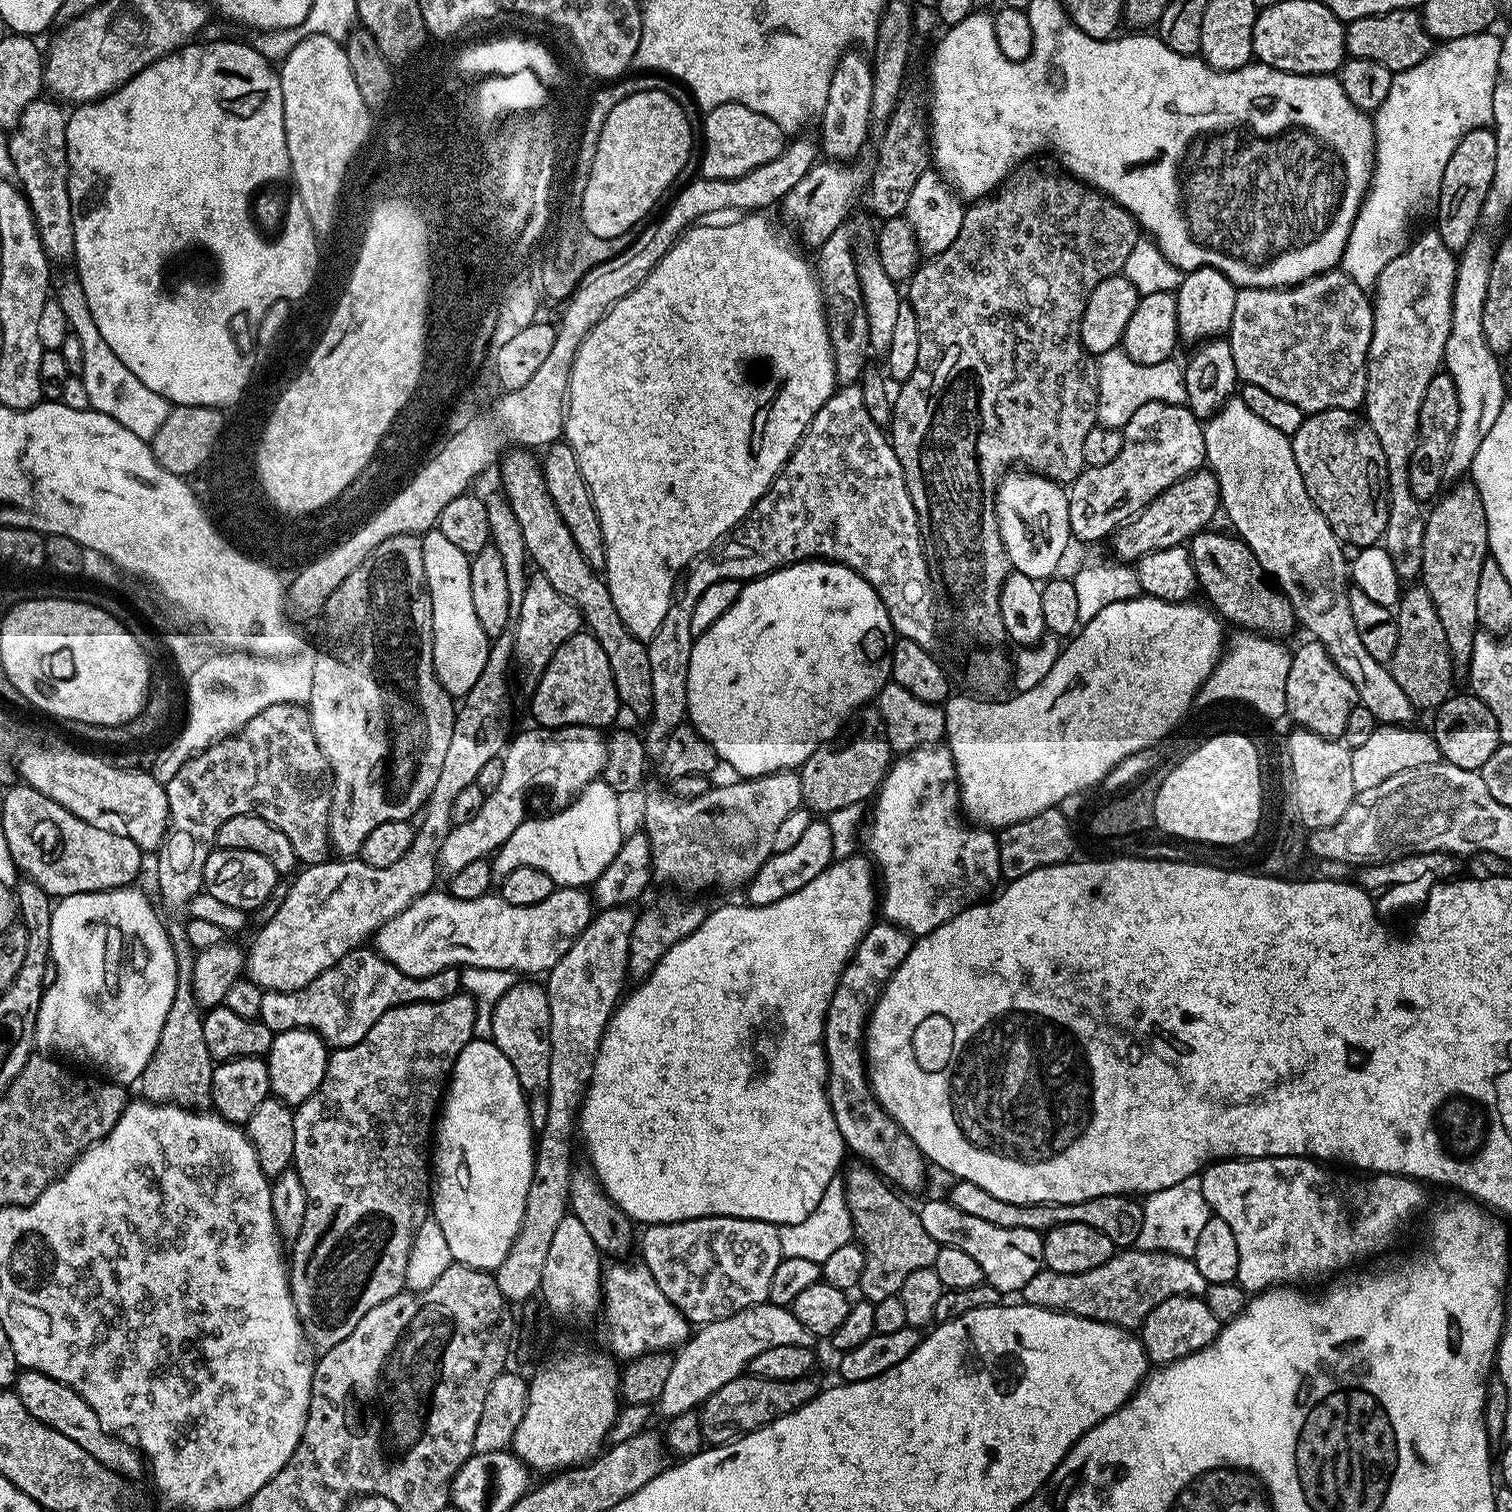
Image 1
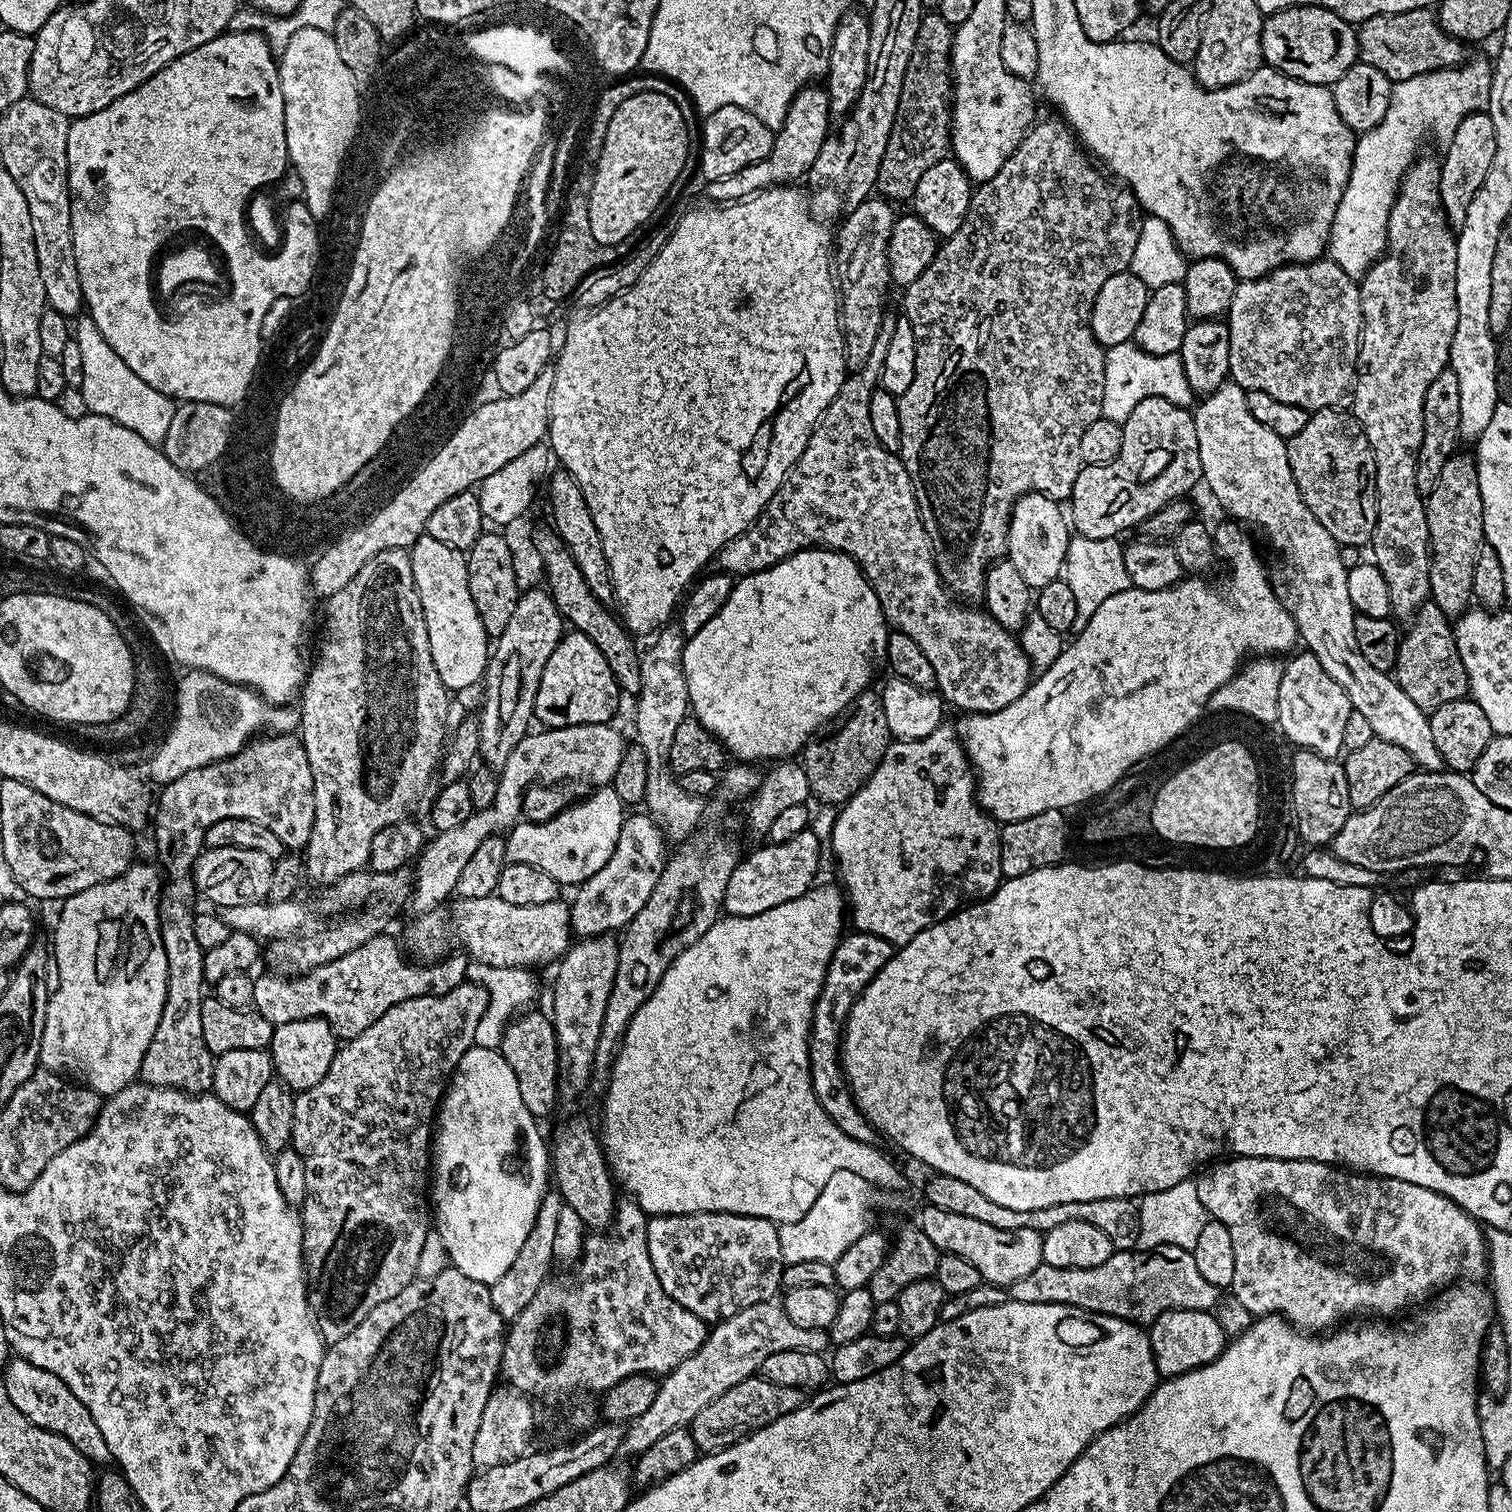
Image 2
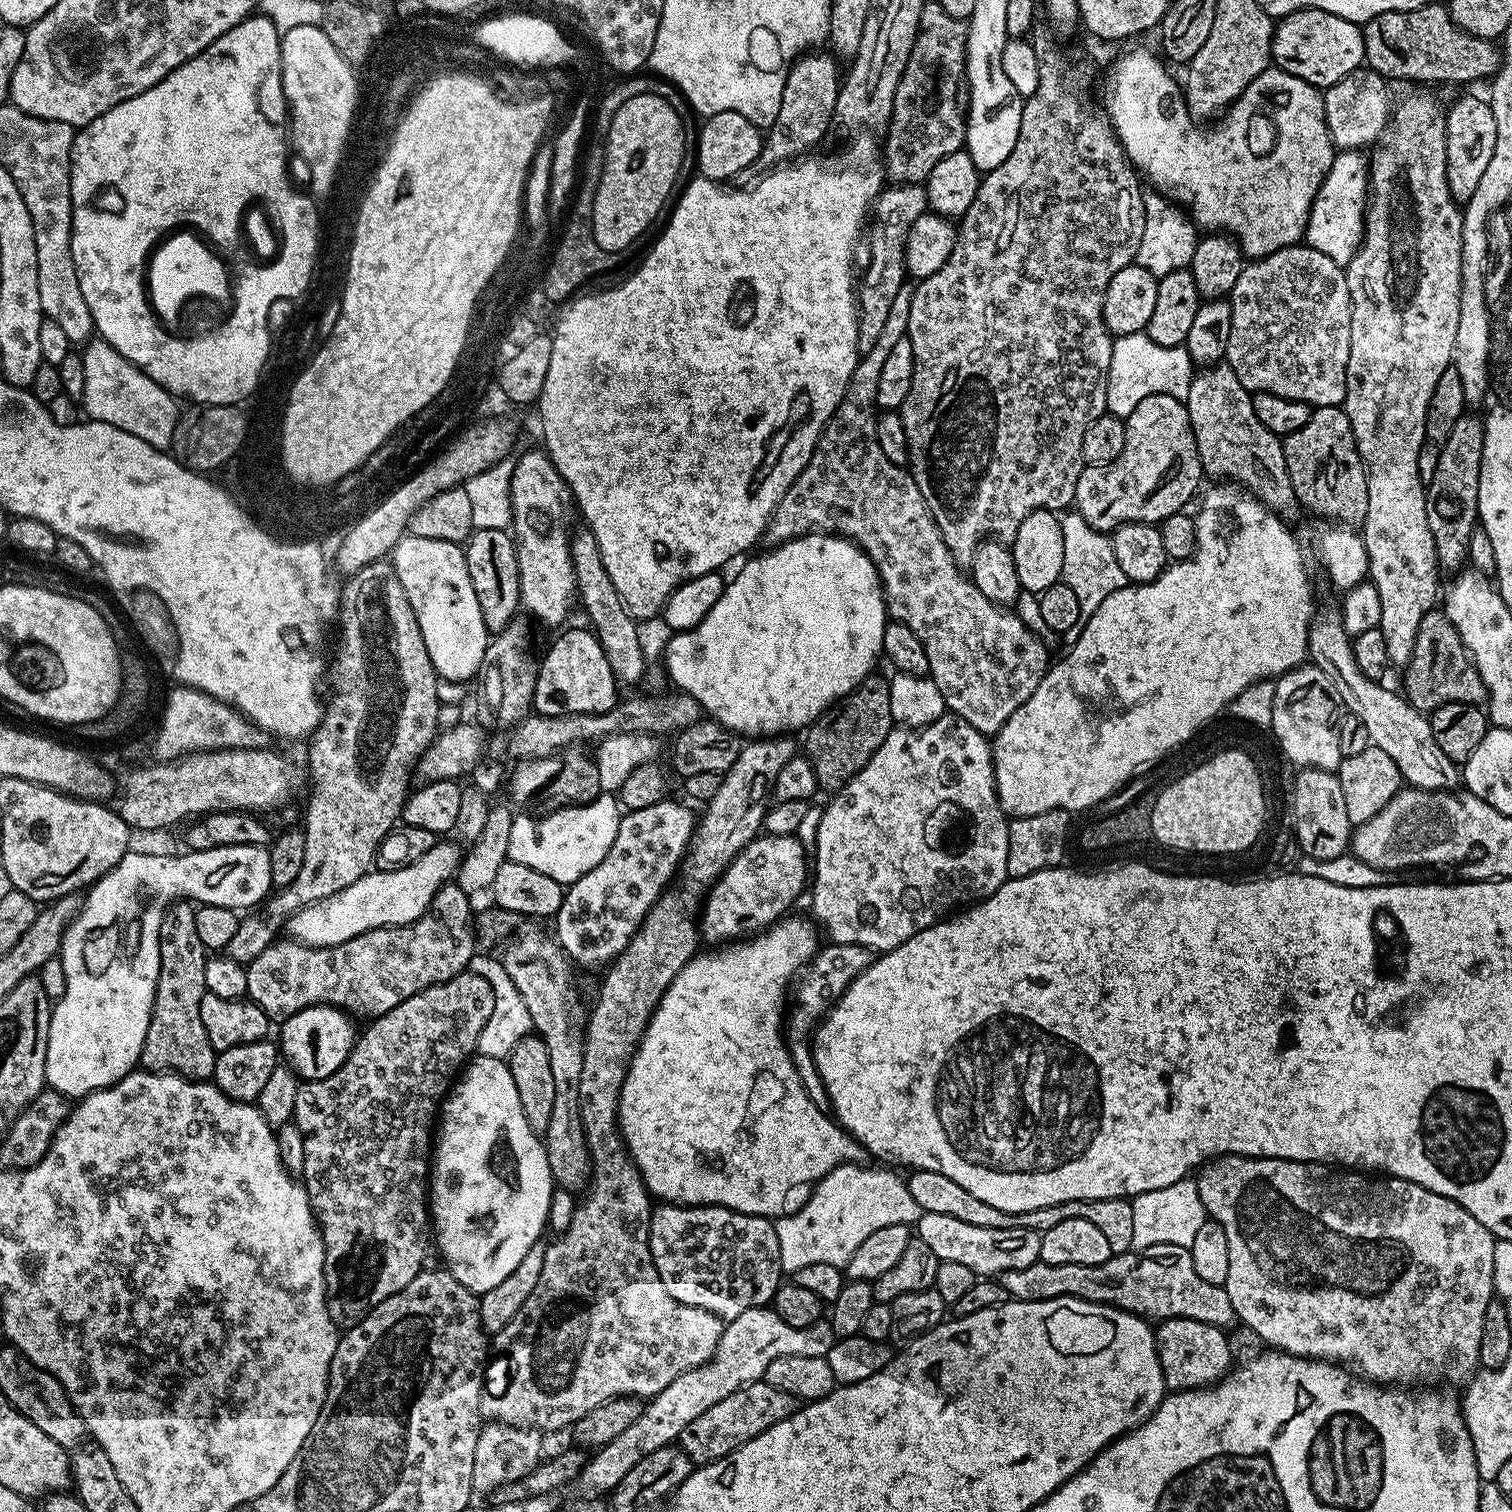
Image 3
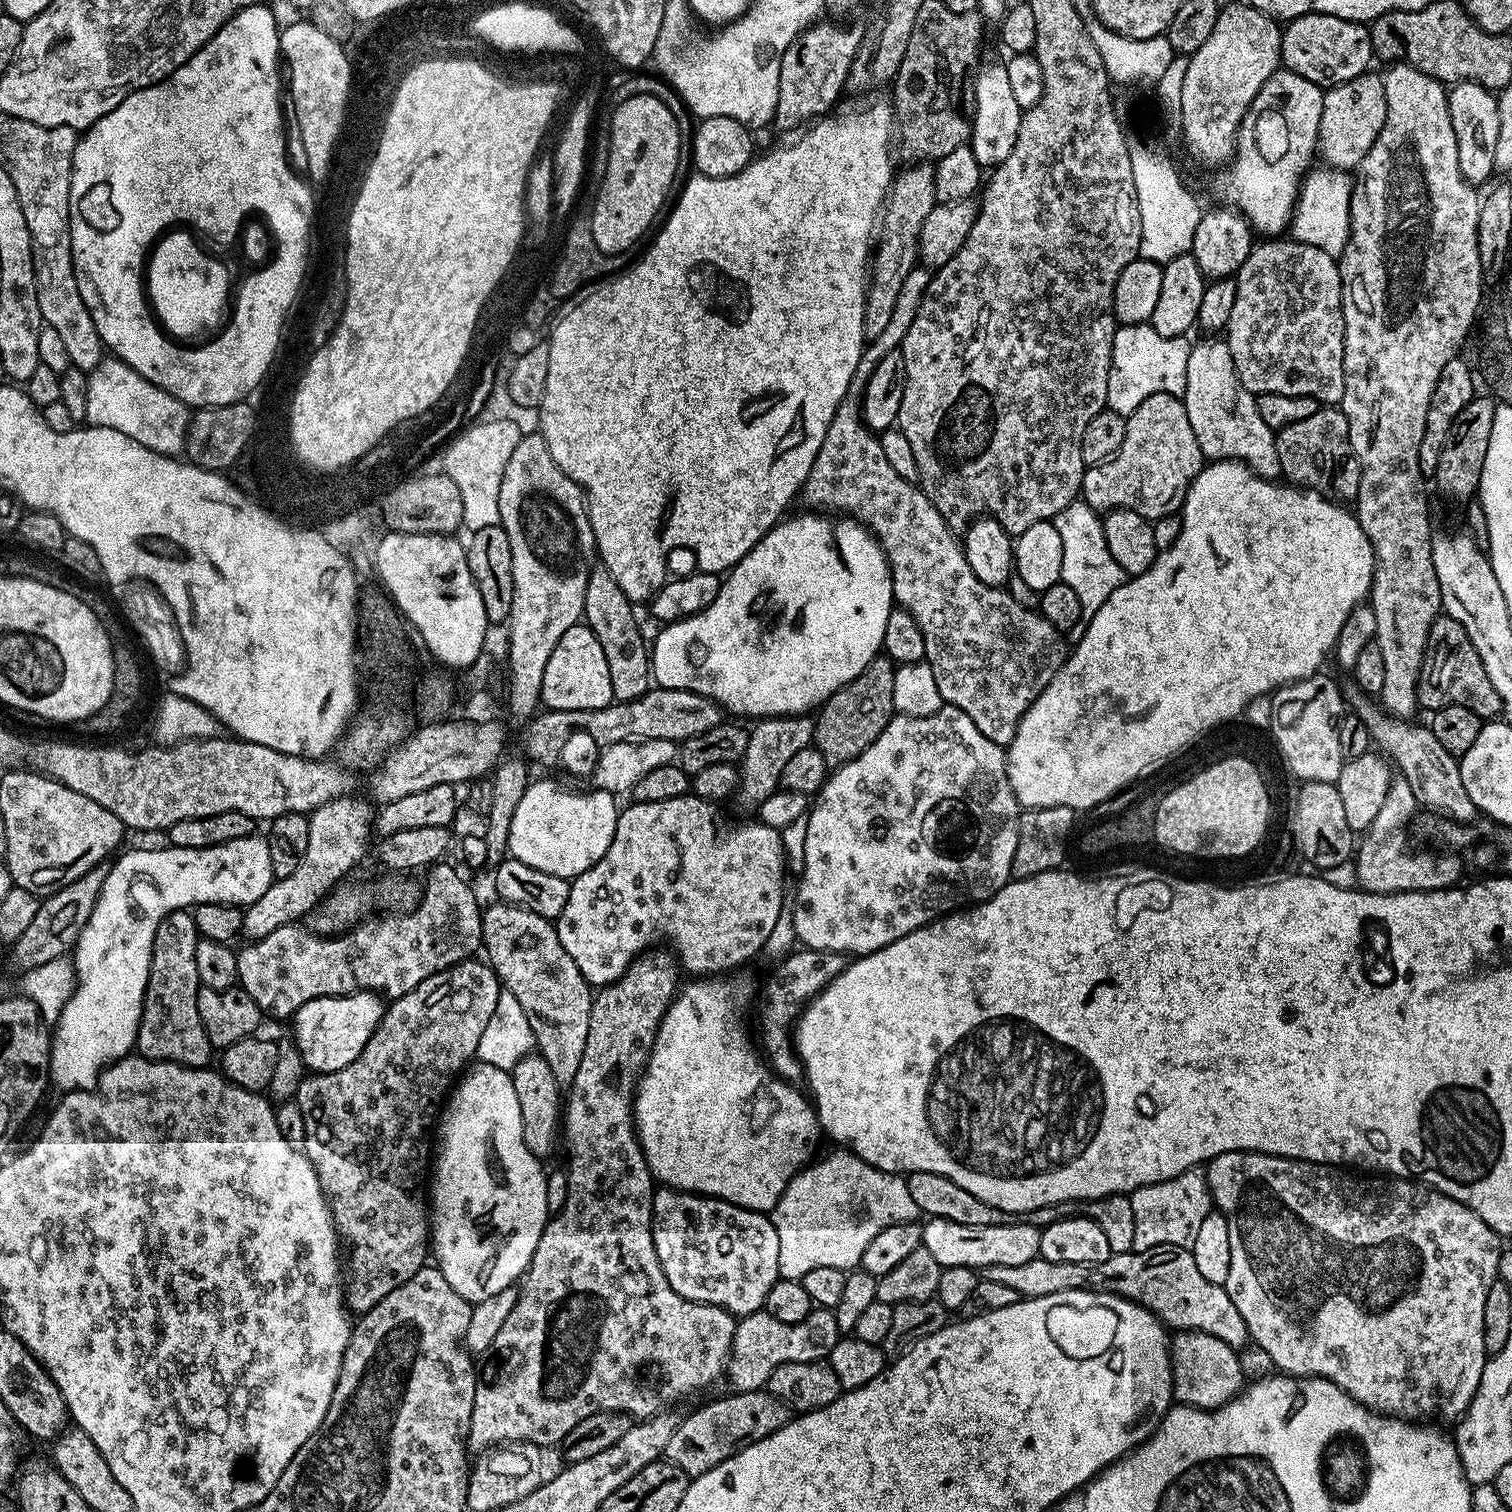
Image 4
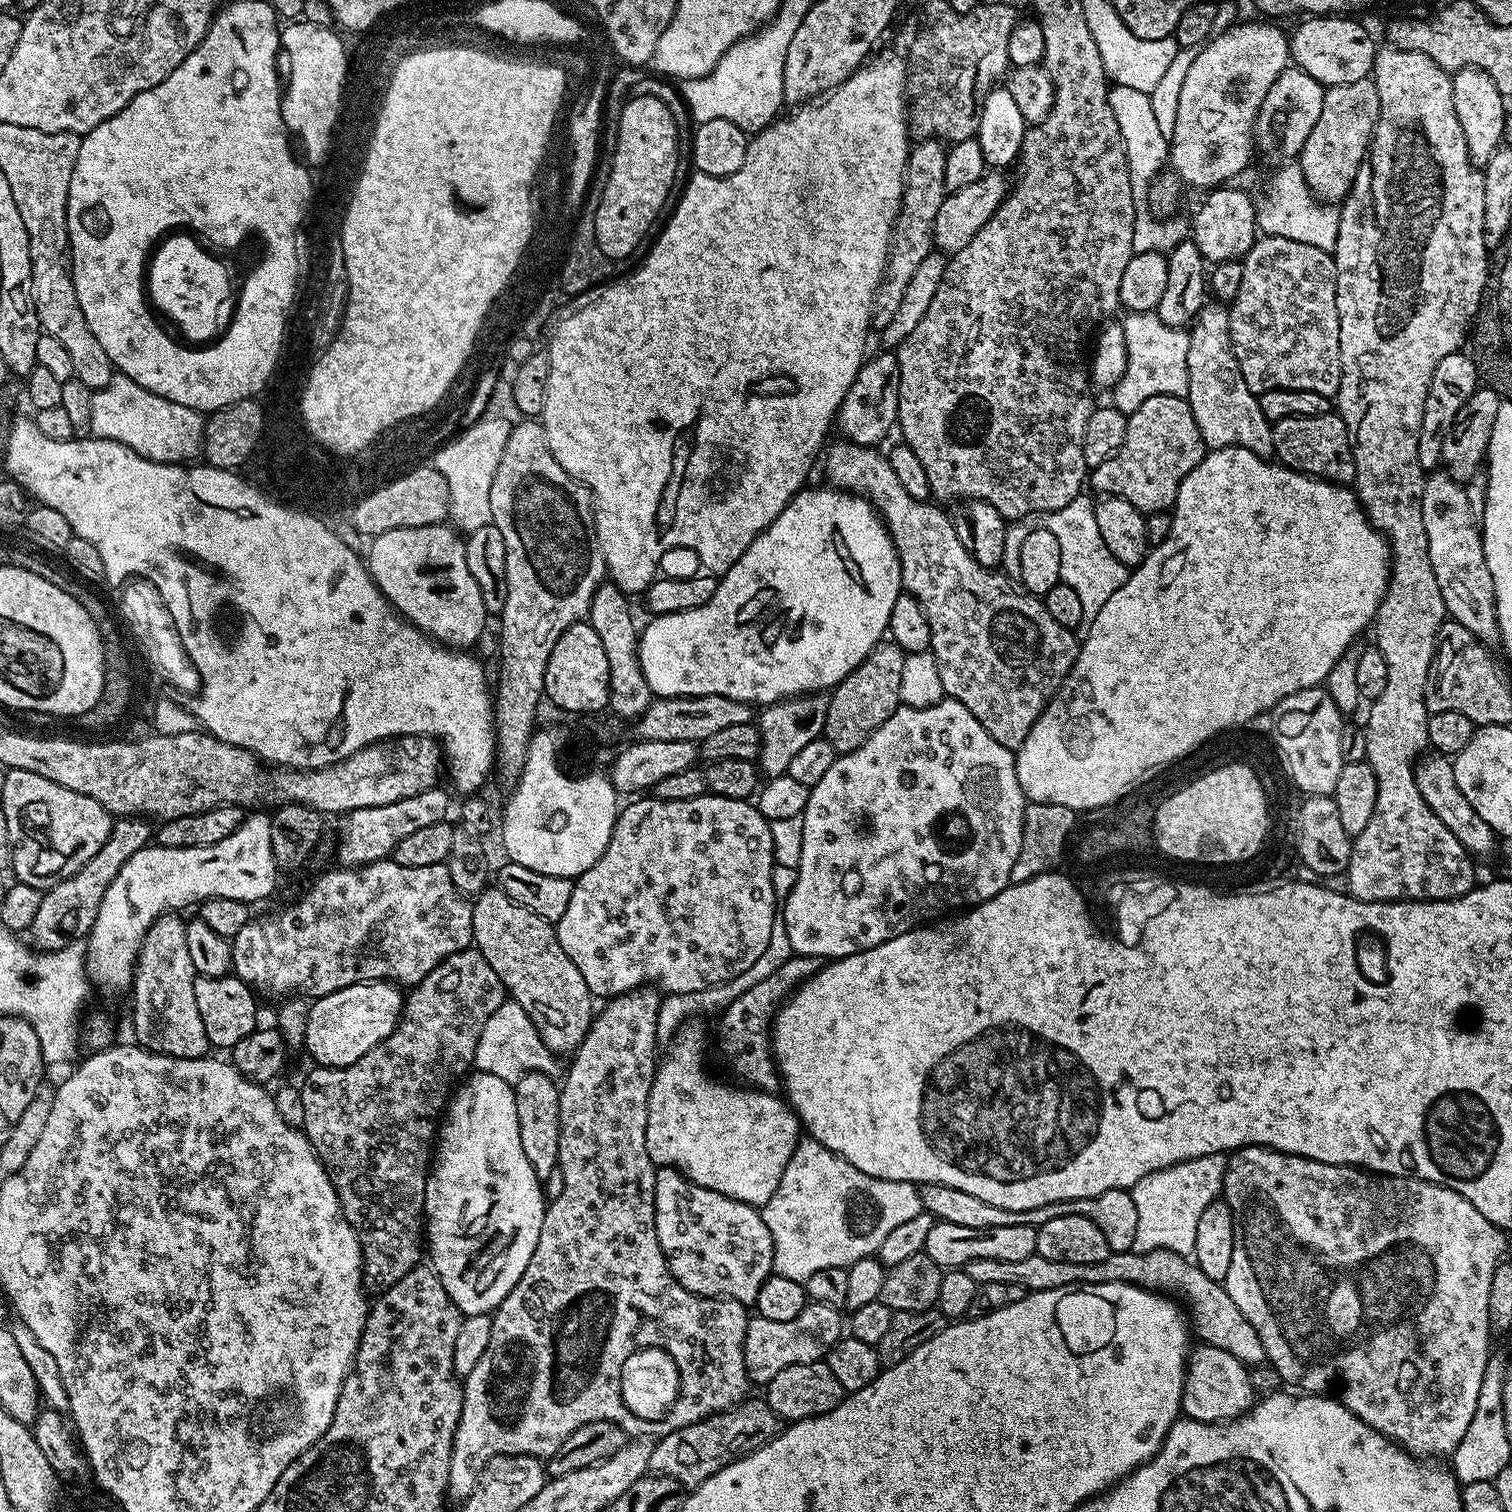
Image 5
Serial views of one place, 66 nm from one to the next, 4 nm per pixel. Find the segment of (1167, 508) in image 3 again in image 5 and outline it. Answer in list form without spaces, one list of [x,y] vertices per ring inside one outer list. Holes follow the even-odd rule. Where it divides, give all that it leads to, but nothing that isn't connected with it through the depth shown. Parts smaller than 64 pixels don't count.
[[[1185,397],[1146,398],[1146,402],[1128,416],[1122,450],[1102,462],[1102,466],[1091,469],[1090,488],[1092,484],[1093,493],[1122,498],[1145,514],[1168,512],[1176,502],[1180,483],[1202,462],[1205,454],[1204,439]]]

